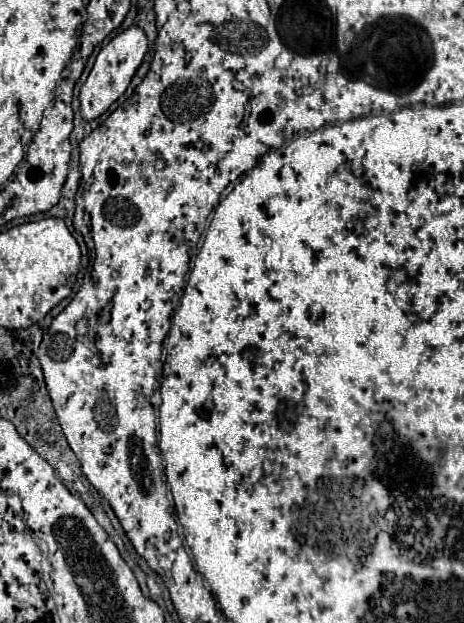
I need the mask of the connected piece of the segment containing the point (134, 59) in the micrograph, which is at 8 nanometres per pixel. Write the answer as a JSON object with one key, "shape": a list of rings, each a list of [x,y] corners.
{"shape":[[[128,27],[126,31],[120,31],[106,47],[100,49],[94,67],[92,67],[86,83],[80,89],[80,113],[86,121],[92,121],[92,119],[100,117],[104,111],[108,111],[108,107],[126,91],[126,87],[130,85],[132,75],[140,67],[146,51],[148,51],[148,39],[140,27]]]}

